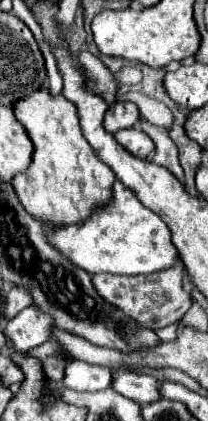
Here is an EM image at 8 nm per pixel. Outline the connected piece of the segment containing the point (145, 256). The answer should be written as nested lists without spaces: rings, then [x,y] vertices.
[[[119,181],[113,185],[113,203],[105,209],[95,209],[83,225],[69,225],[55,231],[49,231],[47,227],[47,239],[67,259],[91,275],[149,275],[177,265],[181,259],[169,235],[169,227],[161,221],[161,217],[149,211],[139,199],[135,199],[133,191],[121,187]]]

